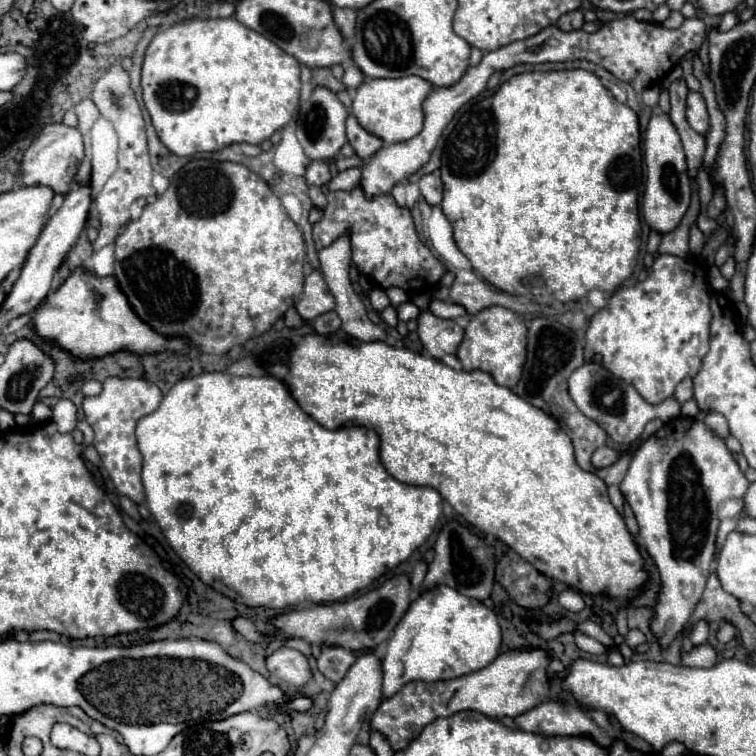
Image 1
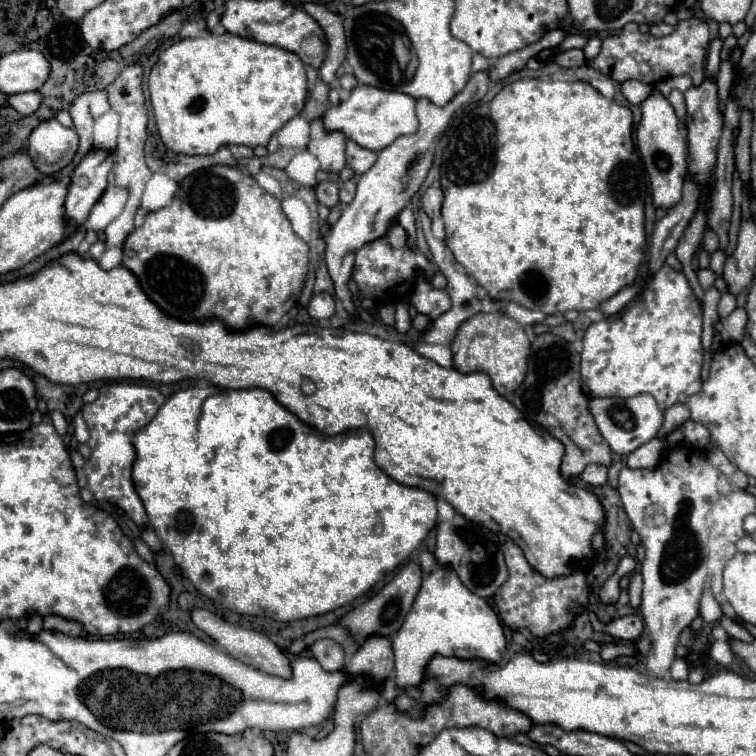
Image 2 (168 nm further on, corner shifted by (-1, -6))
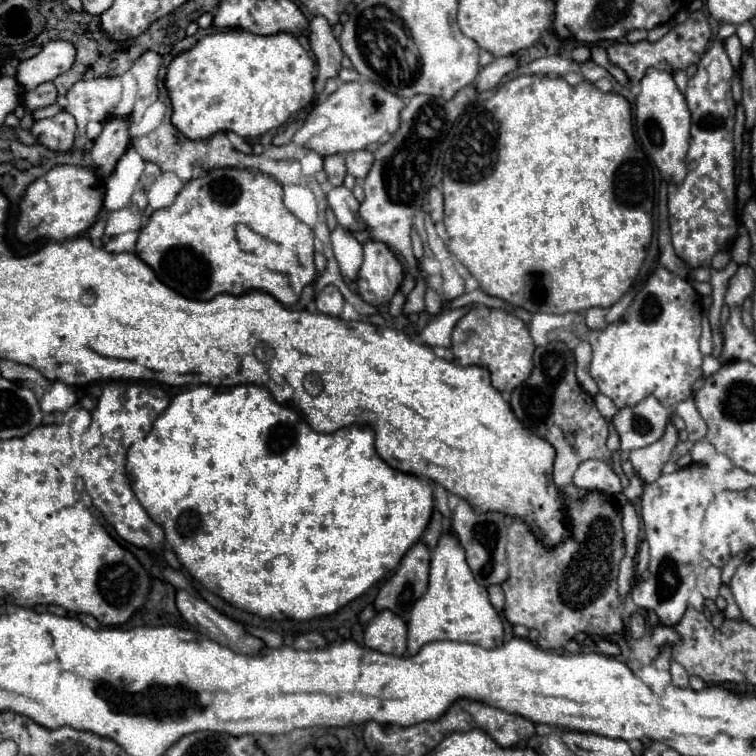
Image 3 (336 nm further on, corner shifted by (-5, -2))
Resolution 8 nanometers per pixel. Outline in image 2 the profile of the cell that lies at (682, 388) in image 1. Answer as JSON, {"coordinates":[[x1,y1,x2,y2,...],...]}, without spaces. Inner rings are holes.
{"coordinates":[[675,404,675,406,667,408,667,410,665,410,665,422,663,422,657,438,659,438,659,440,665,440,665,436,671,434,675,428,679,428,687,418,689,418,689,408,687,408,687,404]]}

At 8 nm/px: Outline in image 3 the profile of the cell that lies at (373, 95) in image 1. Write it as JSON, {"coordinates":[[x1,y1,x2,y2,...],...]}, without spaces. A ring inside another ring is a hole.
{"coordinates":[[371,80,341,84,337,92,329,94,311,112,311,120,329,118,329,124,319,134,315,134,305,144,305,148,311,148,319,152,321,156,329,156,337,152,353,152,353,150,375,152,399,130,399,114,403,108,405,108,405,102,401,96,391,94,385,88,379,88]]}

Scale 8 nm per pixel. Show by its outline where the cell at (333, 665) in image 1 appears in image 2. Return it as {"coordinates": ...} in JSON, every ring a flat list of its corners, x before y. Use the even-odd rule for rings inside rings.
{"coordinates":[[315,640,309,646,311,654,317,658,317,662,327,670,327,672,335,672,341,670,345,666,345,654,343,648,335,642,335,640]]}

